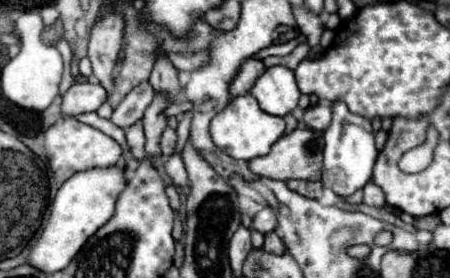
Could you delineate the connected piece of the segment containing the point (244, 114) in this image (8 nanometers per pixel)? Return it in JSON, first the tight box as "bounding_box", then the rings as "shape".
{"bounding_box":[210,93,284,161],"shape":[[[246,93],[246,95],[234,97],[220,113],[214,115],[210,123],[210,135],[212,135],[214,145],[220,151],[224,151],[226,155],[234,159],[248,161],[252,157],[260,157],[268,153],[268,149],[284,135],[284,119],[264,113],[258,101],[250,93]]]}

